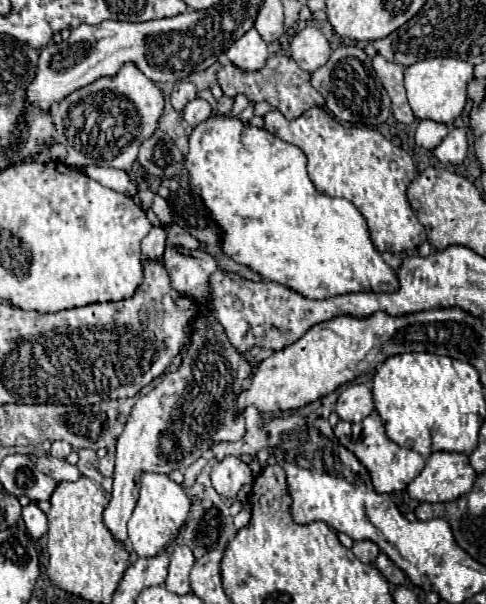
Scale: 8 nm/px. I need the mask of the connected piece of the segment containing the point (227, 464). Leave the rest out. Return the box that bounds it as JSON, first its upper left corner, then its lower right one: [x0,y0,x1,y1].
[210,455,252,497]

